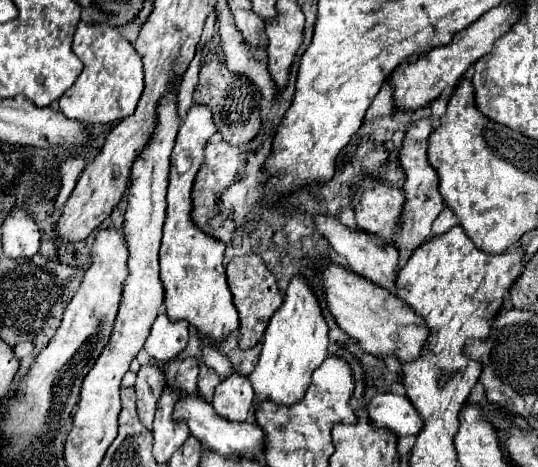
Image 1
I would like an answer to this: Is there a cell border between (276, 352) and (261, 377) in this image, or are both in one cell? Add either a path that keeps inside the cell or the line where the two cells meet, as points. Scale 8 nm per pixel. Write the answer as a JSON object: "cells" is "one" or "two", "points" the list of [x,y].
{"cells":"one","points":[[270,364]]}

